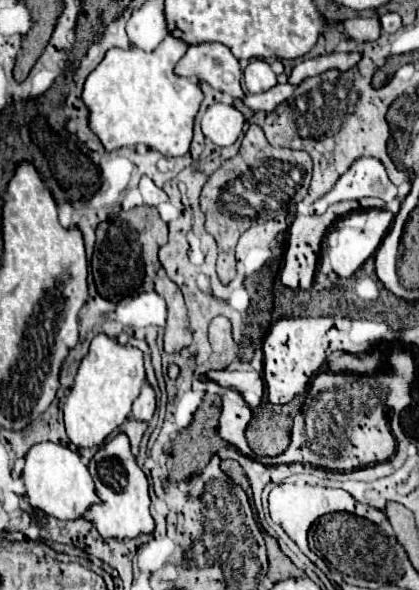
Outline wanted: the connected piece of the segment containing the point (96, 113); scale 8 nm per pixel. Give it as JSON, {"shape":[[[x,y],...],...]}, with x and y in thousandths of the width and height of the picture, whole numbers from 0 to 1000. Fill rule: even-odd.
{"shape":[[[408,58],[365,88],[322,78],[303,85],[265,81],[246,105],[208,129],[198,173],[217,190],[212,214],[251,254],[346,244],[399,268],[446,261],[461,234],[461,203],[484,169],[470,136],[432,132],[413,122],[446,81],[451,75]]]}

